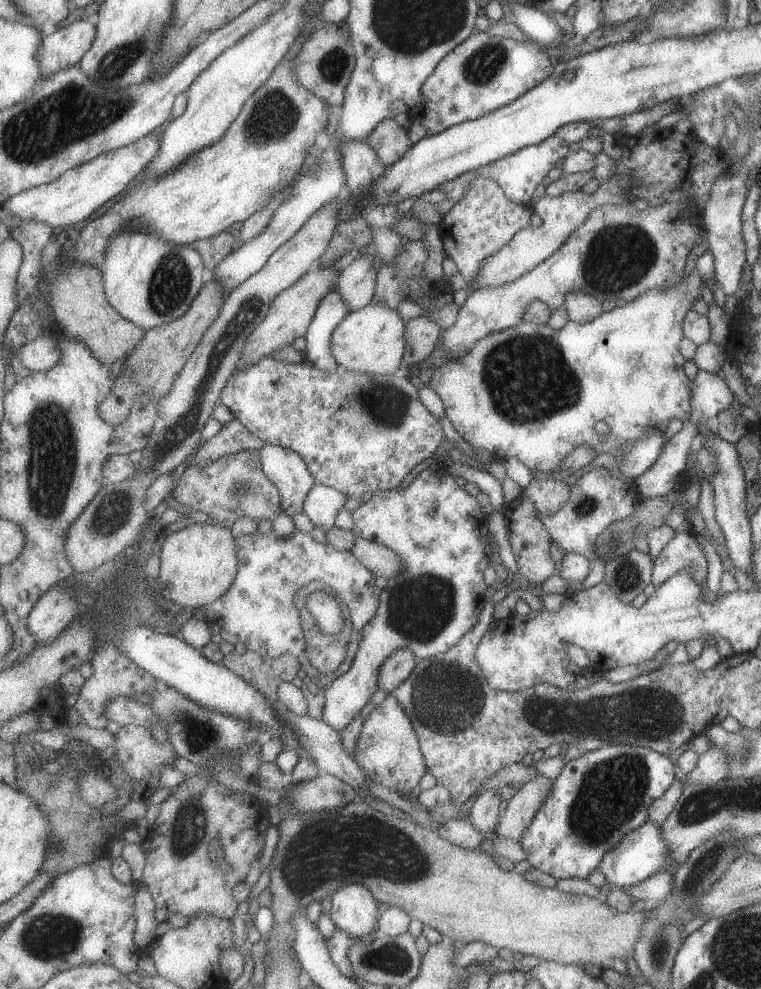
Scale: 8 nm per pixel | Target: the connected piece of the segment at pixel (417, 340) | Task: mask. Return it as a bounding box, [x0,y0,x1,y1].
[404,317,442,366]

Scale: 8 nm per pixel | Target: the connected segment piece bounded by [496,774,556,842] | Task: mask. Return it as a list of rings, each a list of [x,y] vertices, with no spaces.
[[[543,774],[527,782],[508,803],[504,816],[496,828],[498,836],[510,837],[520,842],[552,794],[555,782],[555,779]]]

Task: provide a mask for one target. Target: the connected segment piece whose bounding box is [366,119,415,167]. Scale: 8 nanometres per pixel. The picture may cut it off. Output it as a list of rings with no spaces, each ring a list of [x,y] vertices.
[[[393,119],[383,120],[366,142],[379,154],[382,164],[387,167],[399,163],[415,146],[408,130]]]

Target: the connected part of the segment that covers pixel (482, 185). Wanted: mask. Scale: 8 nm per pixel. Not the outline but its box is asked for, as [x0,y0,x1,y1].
[439,177,535,284]

